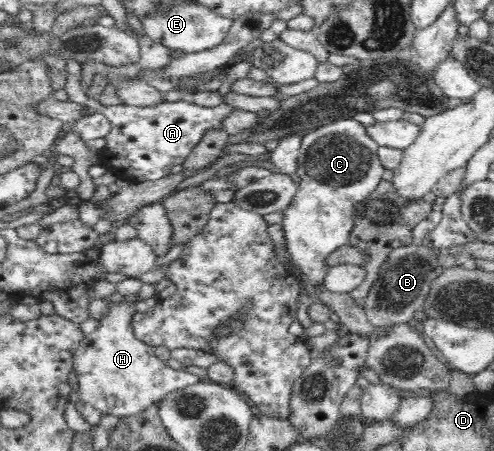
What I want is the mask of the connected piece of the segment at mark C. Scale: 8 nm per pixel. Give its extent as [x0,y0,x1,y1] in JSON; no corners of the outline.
[280,119,385,285]

